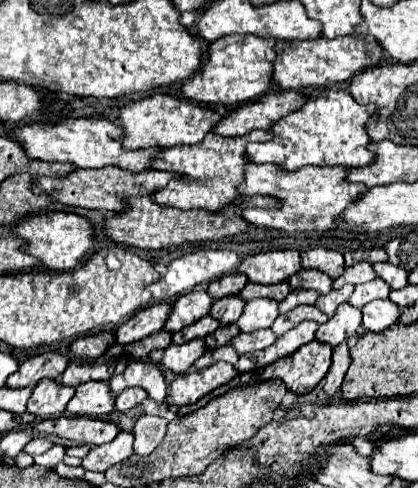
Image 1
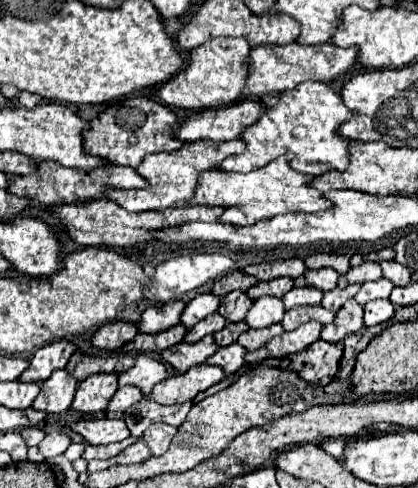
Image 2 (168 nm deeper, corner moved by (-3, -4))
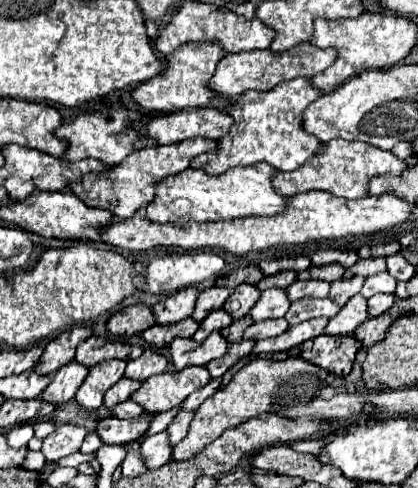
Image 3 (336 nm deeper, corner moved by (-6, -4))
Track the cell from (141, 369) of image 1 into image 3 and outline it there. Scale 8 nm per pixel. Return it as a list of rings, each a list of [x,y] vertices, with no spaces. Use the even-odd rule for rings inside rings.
[[[146,349],[138,359],[132,359],[128,361],[128,367],[126,367],[126,377],[130,379],[136,379],[136,381],[146,381],[148,377],[152,375],[158,375],[158,373],[164,373],[166,371],[166,357],[152,351],[152,349]]]

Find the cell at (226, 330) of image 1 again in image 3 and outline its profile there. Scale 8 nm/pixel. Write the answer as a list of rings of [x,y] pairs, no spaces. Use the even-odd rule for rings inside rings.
[[[246,315],[246,317],[238,319],[238,321],[232,321],[232,325],[228,325],[228,327],[224,327],[224,329],[220,329],[220,333],[222,333],[222,337],[224,337],[228,343],[234,343],[234,341],[240,341],[240,339],[242,339],[244,329],[246,329],[246,327],[250,327],[252,323],[254,323],[254,321],[252,321],[252,317],[250,317],[250,315]]]

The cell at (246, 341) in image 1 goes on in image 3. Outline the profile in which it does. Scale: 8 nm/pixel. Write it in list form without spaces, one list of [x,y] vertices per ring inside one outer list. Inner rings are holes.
[[[266,319],[266,321],[258,321],[254,325],[250,325],[244,331],[244,339],[268,339],[268,337],[278,337],[288,329],[288,321],[286,319]]]

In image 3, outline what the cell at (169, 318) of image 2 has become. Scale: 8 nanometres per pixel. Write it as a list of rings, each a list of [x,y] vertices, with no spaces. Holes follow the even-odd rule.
[[[192,287],[192,289],[180,289],[180,293],[172,293],[166,299],[158,301],[152,307],[156,315],[156,323],[168,325],[190,317],[196,305],[196,297],[198,297],[198,289]]]

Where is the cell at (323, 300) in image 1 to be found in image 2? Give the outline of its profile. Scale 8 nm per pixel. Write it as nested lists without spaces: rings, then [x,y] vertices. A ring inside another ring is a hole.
[[[347,285],[345,289],[339,289],[339,287],[337,287],[337,289],[325,293],[321,305],[323,305],[325,309],[337,313],[337,311],[343,307],[343,303],[345,303],[347,299],[353,299],[353,297],[355,297],[357,291],[359,291],[359,285]]]

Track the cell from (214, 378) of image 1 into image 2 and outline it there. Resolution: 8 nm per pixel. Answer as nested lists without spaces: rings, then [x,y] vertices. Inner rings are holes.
[[[207,363],[195,365],[187,373],[169,377],[167,381],[161,381],[161,385],[155,385],[149,399],[161,405],[181,405],[223,379],[225,379],[223,369]]]

